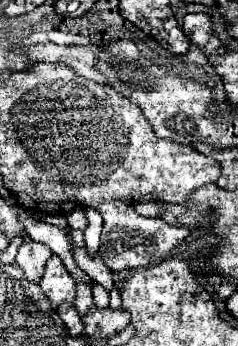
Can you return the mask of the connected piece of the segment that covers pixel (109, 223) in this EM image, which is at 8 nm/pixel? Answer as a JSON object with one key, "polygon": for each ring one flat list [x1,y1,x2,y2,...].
{"polygon":[[104,200,98,204,98,212,102,212,104,218,100,236,100,254,112,272,128,268,148,268,156,262,162,262,174,246,178,246,180,242,184,242,186,236,190,236,188,228,172,226,164,222,160,216,156,218,140,216,132,204,126,204,122,200]]}

